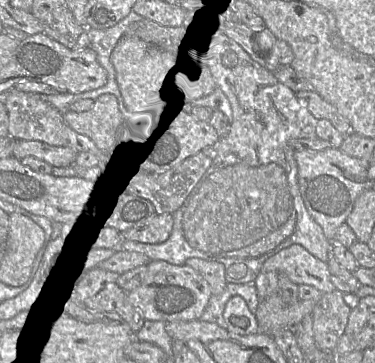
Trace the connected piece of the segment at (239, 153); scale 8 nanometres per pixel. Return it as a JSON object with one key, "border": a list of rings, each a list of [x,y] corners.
{"border":[[[201,20],[191,29],[191,34],[200,49],[201,58],[206,62],[210,73],[216,81],[217,87],[226,95],[230,101],[233,120],[230,124],[230,130],[225,137],[220,138],[215,145],[217,156],[213,159],[211,166],[206,170],[200,181],[205,181],[198,194],[188,196],[183,205],[175,211],[173,215],[174,224],[170,237],[161,244],[147,244],[136,241],[124,241],[122,250],[128,252],[137,252],[146,255],[151,261],[165,261],[173,265],[182,266],[190,258],[199,258],[207,261],[216,261],[224,264],[226,268],[226,281],[232,284],[254,283],[259,273],[262,271],[264,262],[275,253],[287,248],[293,244],[302,245],[309,253],[323,262],[328,261],[329,251],[332,243],[325,237],[322,227],[312,218],[308,212],[298,185],[298,167],[294,158],[294,148],[292,140],[296,139],[314,139],[317,138],[316,126],[317,119],[309,112],[308,108],[298,99],[296,93],[289,87],[282,84],[275,77],[273,72],[255,62],[236,42],[232,40],[224,30],[216,23],[210,20]]]}

